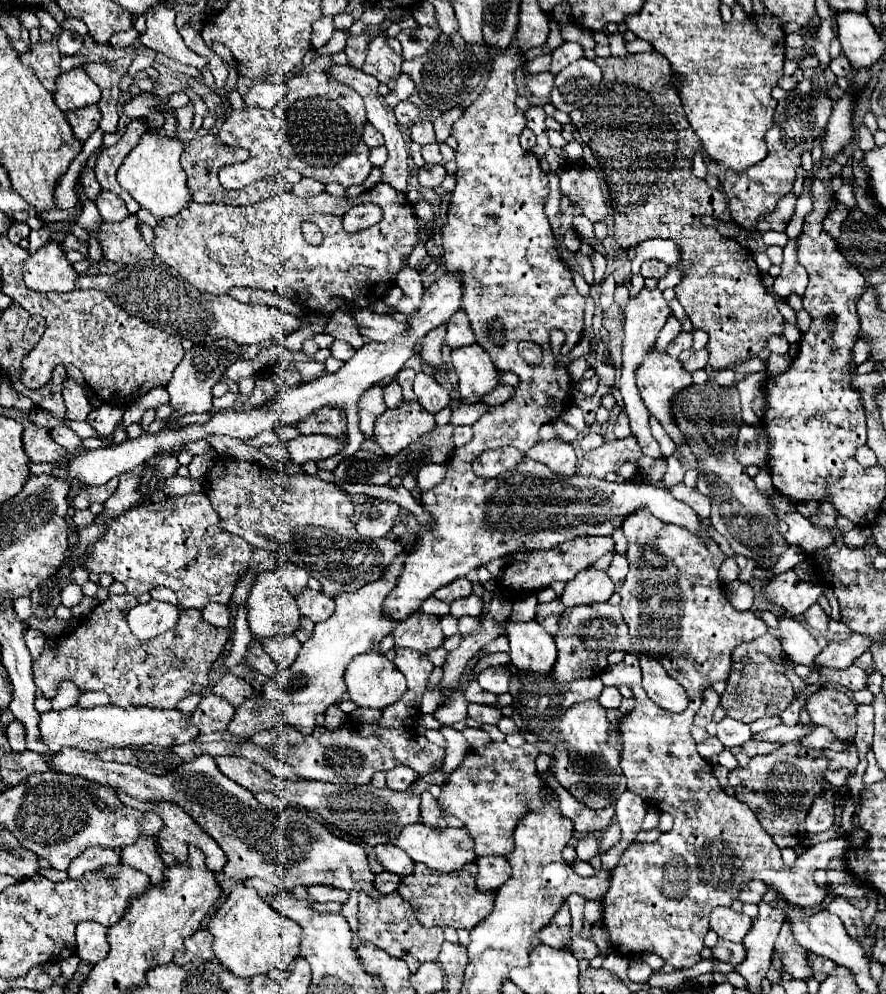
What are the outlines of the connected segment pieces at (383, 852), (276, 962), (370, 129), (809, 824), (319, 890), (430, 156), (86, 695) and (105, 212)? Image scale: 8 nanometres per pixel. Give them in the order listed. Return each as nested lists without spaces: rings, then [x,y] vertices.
[[[379,844],[375,846],[375,856],[379,860],[379,864],[399,876],[407,876],[413,872],[413,860],[397,846],[393,844]]]
[[[241,884],[233,886],[231,896],[227,896],[225,904],[221,904],[217,914],[209,920],[207,930],[215,936],[213,952],[219,962],[241,978],[267,974],[273,968],[287,970],[291,960],[299,956],[301,926],[273,910],[273,906],[269,906],[269,902],[259,896],[257,890]]]
[[[365,124],[365,130],[363,130],[363,140],[367,142],[369,148],[375,148],[375,146],[381,146],[383,144],[381,132],[375,126],[367,126],[367,124]]]
[[[819,796],[813,802],[813,806],[811,806],[811,810],[809,810],[807,818],[805,818],[805,830],[809,834],[825,832],[825,830],[829,830],[833,826],[833,820],[835,820],[835,808],[829,802],[825,802],[823,796]]]
[[[309,886],[307,888],[311,900],[315,902],[341,902],[345,904],[349,894],[345,890],[337,890],[337,888],[331,888],[331,886]]]
[[[435,142],[429,144],[429,146],[423,146],[423,148],[421,148],[421,154],[423,154],[425,162],[429,162],[429,164],[443,164],[443,158],[441,158],[439,148],[437,148]]]
[[[83,692],[81,696],[79,696],[79,702],[77,702],[79,706],[83,706],[83,708],[95,708],[95,706],[109,706],[111,704],[111,700],[109,700],[109,696],[105,694],[105,692]]]
[[[101,192],[101,198],[97,200],[97,210],[107,222],[121,222],[129,216],[123,200],[117,198],[117,194],[113,192]]]

